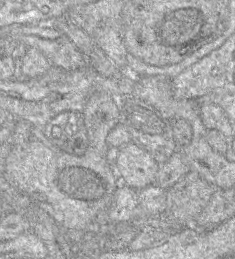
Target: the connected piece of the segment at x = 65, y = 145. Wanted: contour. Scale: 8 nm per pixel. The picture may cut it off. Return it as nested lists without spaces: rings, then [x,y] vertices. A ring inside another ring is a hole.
[[[62,112],[51,119],[42,132],[56,147],[73,155],[83,155],[88,147],[82,113]]]

